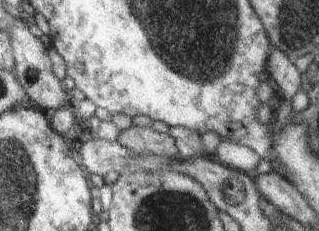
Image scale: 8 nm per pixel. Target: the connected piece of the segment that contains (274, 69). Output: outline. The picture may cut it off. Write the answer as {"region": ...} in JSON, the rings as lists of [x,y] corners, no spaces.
{"region":[[[275,48],[272,50],[271,59],[268,60],[268,71],[268,75],[272,75],[278,87],[282,89],[284,98],[296,100],[296,93],[301,84],[301,72],[282,50]]]}

